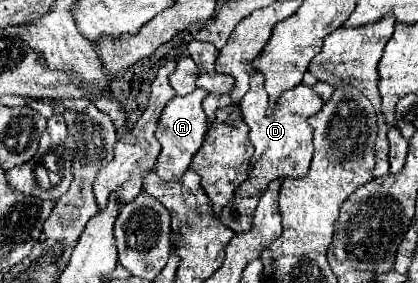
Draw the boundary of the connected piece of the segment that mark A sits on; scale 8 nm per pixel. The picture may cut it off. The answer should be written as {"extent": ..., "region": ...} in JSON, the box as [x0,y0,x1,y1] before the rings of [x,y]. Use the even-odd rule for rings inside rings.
{"extent":[156,88,208,180],"region":[[[196,88],[192,94],[176,96],[164,106],[164,110],[160,114],[158,130],[156,130],[156,138],[162,144],[162,152],[156,160],[156,170],[158,170],[158,176],[162,180],[180,178],[184,174],[184,170],[188,170],[194,154],[200,150],[200,146],[206,138],[206,132],[208,132],[208,120],[206,120],[204,110],[202,110],[202,100],[206,94],[208,92]]]}

